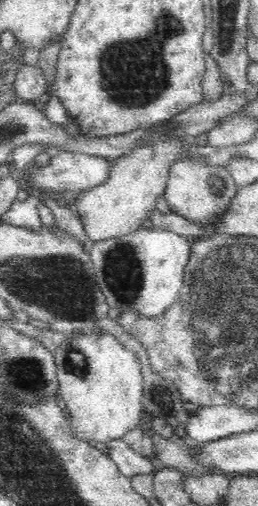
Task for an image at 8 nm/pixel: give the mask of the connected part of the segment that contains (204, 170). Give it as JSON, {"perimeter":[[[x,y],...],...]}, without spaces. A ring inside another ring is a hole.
{"perimeter":[[[188,155],[186,159],[175,161],[170,168],[164,197],[170,211],[192,224],[210,227],[210,224],[227,213],[237,193],[237,185],[226,167],[210,165]]]}

